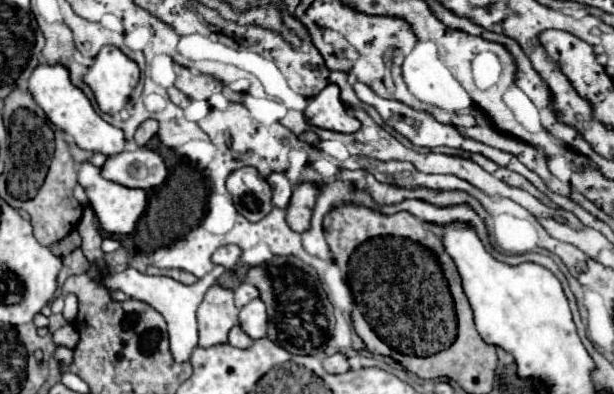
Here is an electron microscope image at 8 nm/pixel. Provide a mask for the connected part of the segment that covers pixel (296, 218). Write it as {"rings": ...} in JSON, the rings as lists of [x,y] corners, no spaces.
{"rings":[[[300,183],[294,187],[290,205],[286,209],[286,221],[294,231],[302,233],[310,229],[314,201],[316,201],[316,187],[312,183]]]}

